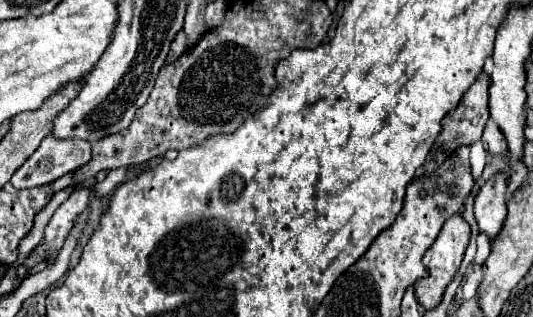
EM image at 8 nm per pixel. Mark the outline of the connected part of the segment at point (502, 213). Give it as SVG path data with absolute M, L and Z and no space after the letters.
M494 173L476 195L474 215L478 227L492 239L500 233L502 223L506 219L506 187L508 187L508 175Z

